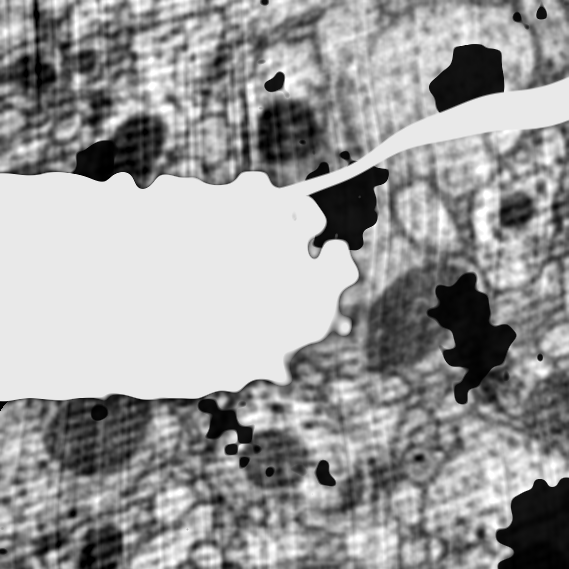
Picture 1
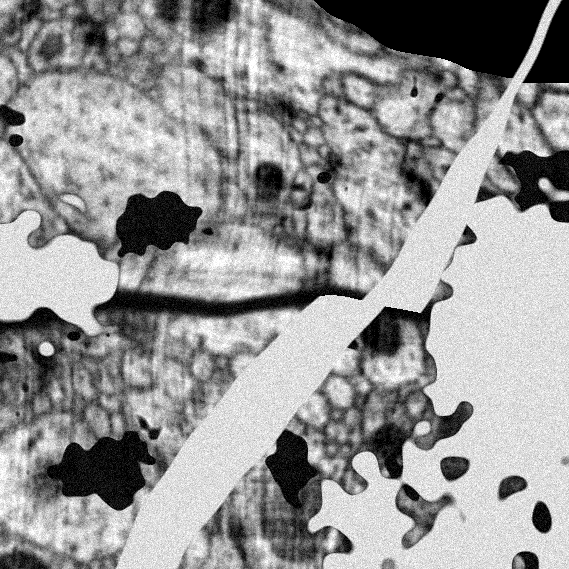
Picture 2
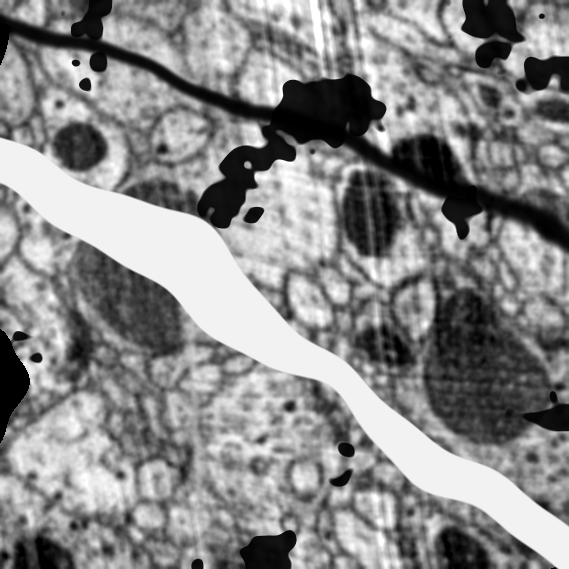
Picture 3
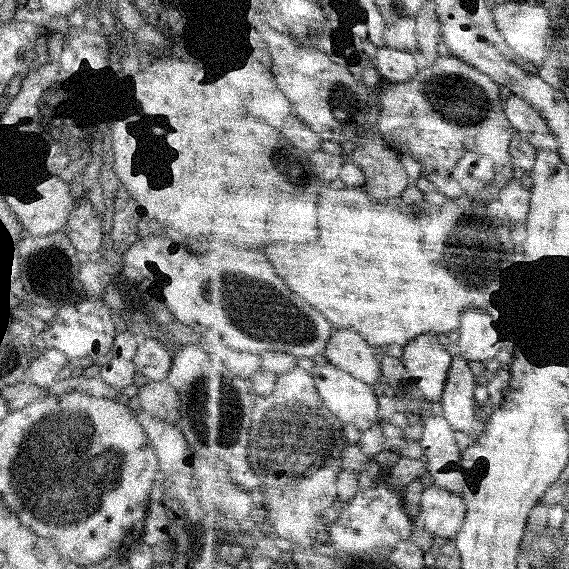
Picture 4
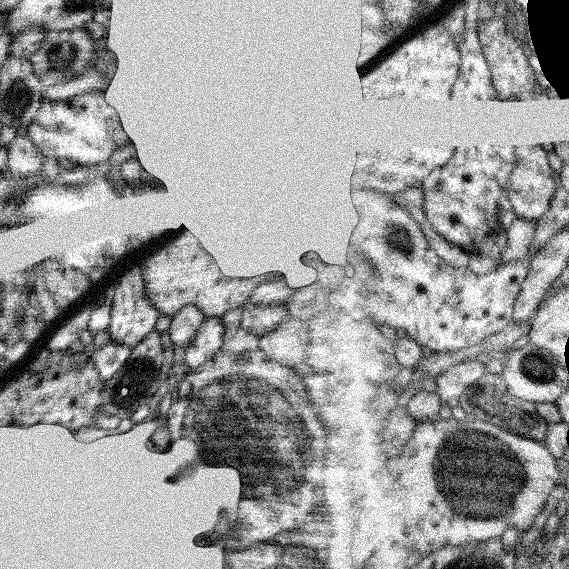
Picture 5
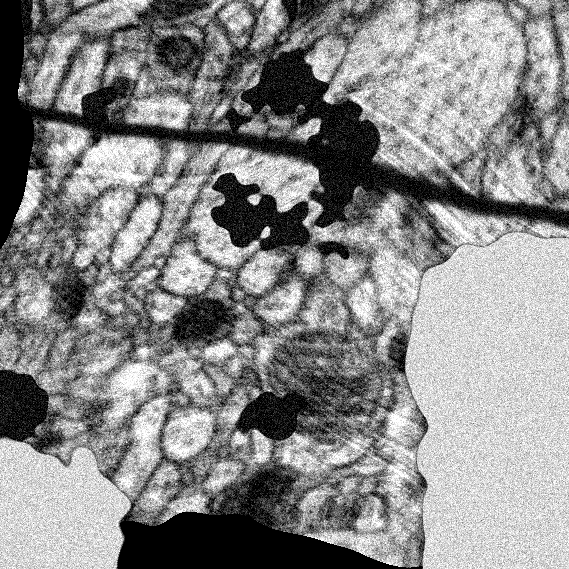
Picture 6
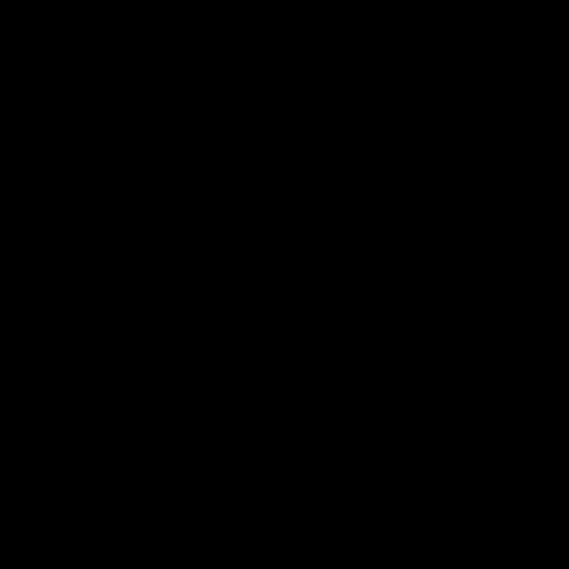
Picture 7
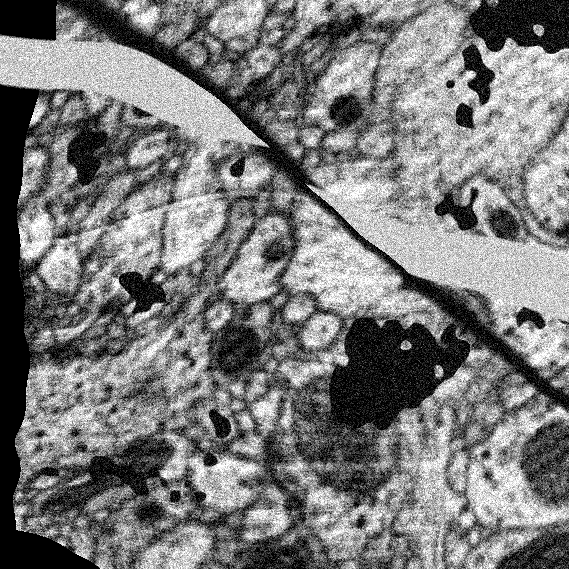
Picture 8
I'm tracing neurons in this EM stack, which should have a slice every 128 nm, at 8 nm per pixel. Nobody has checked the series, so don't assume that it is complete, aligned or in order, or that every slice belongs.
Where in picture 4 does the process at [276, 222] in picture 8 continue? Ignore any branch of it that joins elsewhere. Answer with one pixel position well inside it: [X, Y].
[429, 362]

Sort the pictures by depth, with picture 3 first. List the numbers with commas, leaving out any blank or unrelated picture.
3, 1, 2, 8, 5, 6, 4

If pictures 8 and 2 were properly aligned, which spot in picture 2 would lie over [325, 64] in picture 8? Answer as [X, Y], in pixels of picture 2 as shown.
[290, 133]

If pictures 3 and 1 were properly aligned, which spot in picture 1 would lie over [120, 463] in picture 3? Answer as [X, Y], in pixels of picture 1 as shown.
[450, 486]

